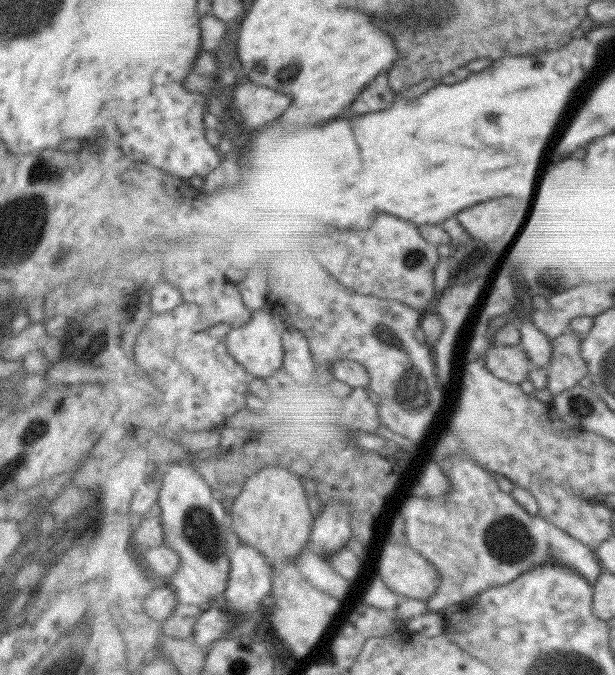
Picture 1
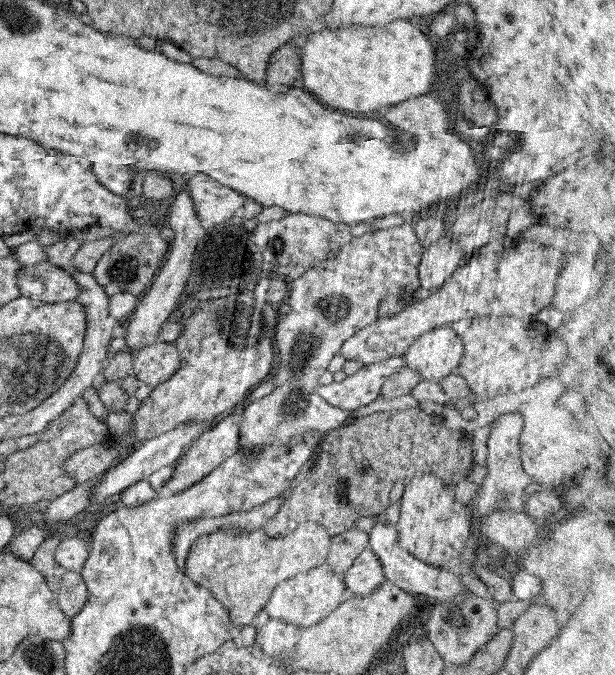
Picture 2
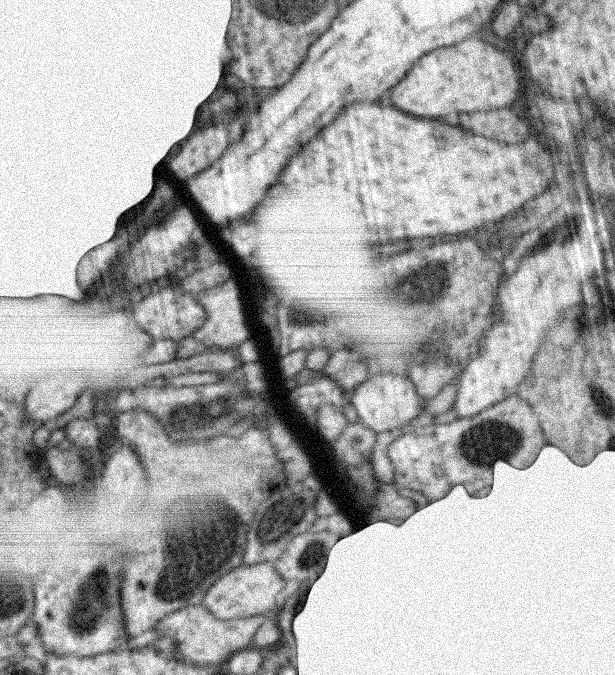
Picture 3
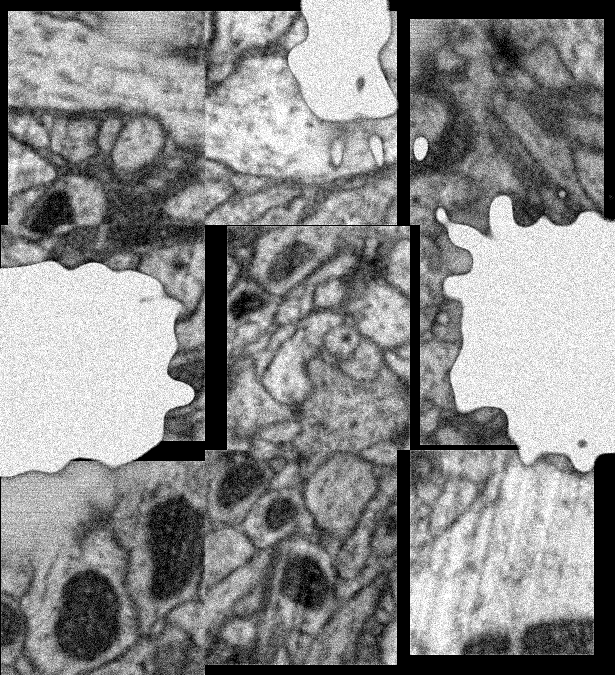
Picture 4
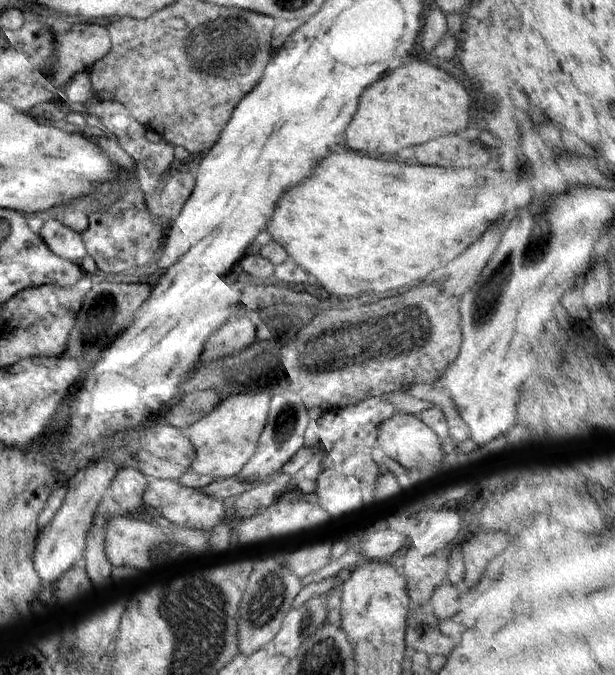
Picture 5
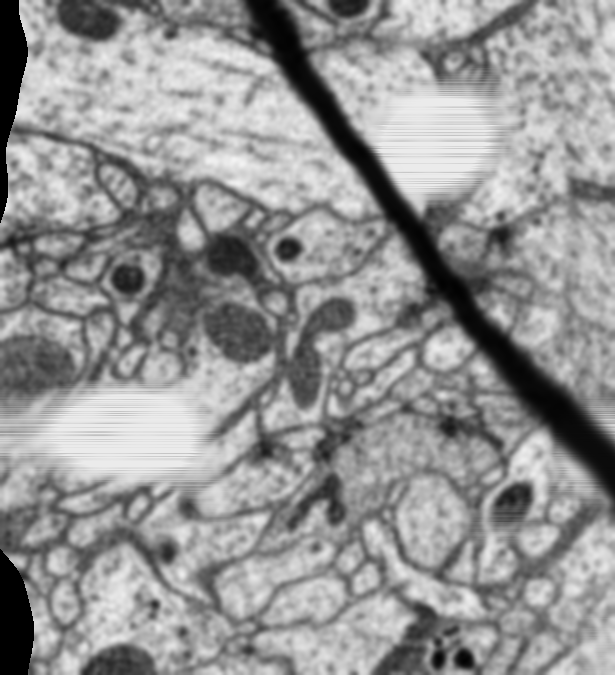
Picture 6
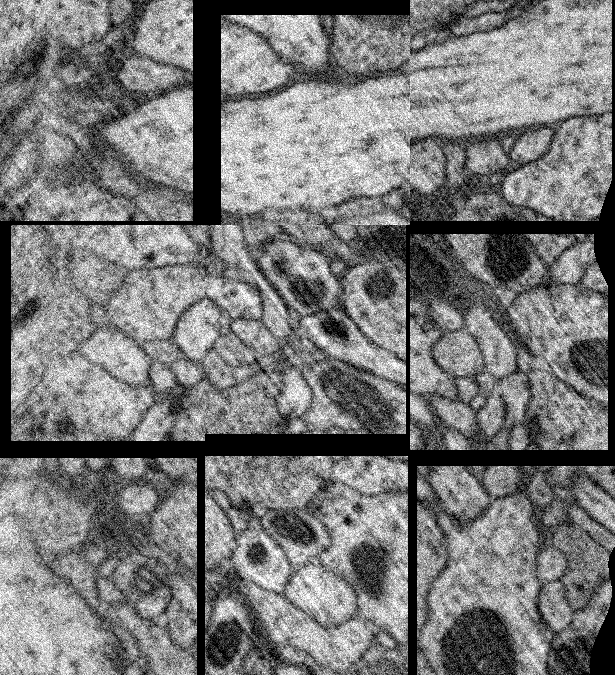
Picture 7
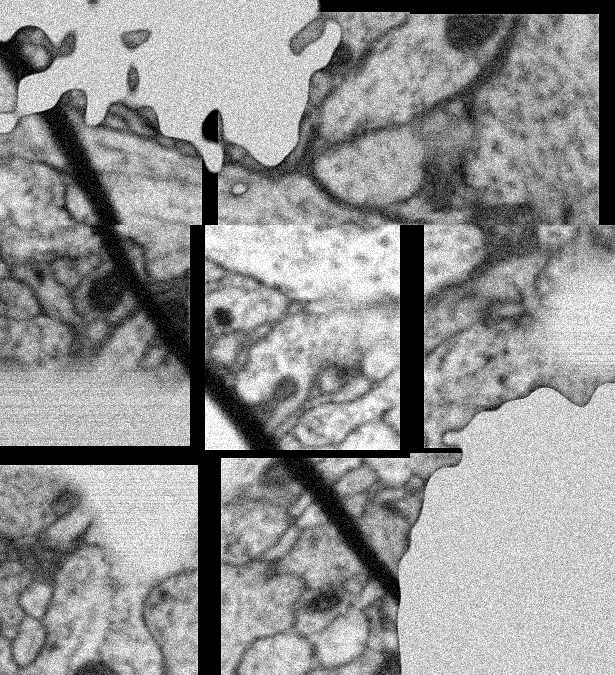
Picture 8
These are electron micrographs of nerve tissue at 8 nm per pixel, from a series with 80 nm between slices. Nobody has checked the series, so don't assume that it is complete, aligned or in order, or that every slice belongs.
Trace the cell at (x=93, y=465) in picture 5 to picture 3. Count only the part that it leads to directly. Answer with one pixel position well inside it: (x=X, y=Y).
(x=52, y=394)

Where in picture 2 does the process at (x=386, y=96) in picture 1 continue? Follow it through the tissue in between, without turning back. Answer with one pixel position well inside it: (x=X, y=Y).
(x=283, y=68)

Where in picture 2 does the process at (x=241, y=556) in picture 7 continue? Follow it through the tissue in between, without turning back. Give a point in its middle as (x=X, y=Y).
(x=366, y=571)

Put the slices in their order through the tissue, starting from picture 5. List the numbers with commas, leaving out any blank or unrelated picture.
5, 3, 4, 7, 8, 2, 6, 1

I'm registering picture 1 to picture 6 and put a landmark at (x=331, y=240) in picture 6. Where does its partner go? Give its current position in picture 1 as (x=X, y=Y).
(x=381, y=257)

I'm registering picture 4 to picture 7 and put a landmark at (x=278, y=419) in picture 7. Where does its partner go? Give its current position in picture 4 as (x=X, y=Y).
(x=293, y=404)

